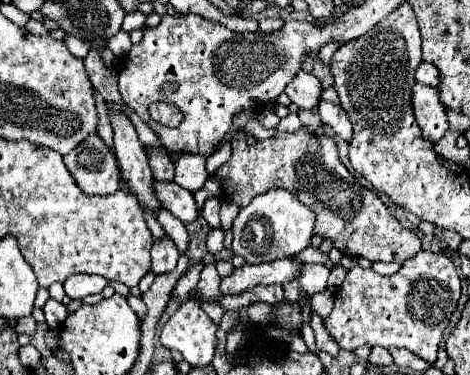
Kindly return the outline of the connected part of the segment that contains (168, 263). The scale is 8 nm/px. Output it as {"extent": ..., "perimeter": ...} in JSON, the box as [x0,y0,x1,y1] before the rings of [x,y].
{"extent":[150,239,180,275],"perimeter":[[[170,239],[164,241],[156,241],[152,247],[152,267],[150,271],[154,275],[162,275],[162,273],[170,273],[176,267],[180,253],[176,249],[176,245]]]}

